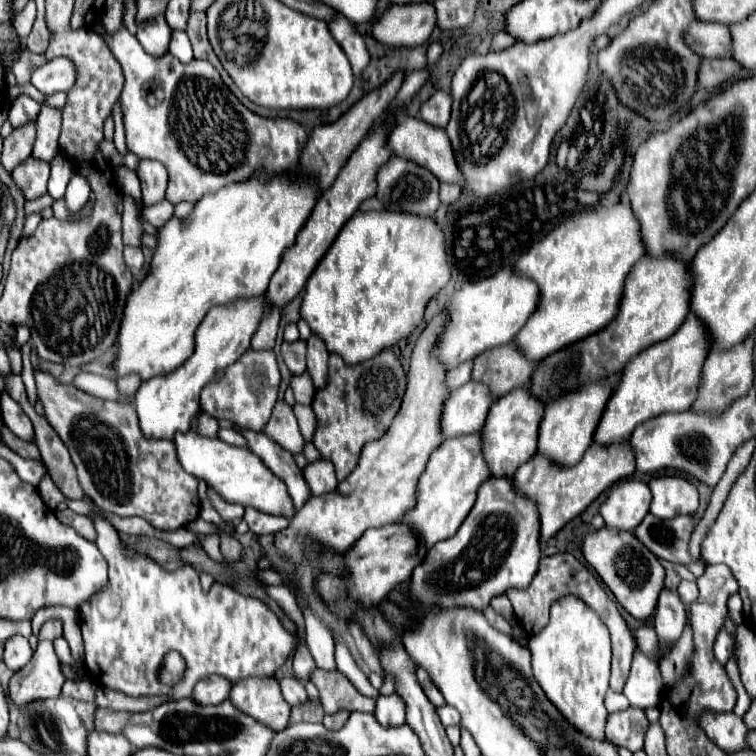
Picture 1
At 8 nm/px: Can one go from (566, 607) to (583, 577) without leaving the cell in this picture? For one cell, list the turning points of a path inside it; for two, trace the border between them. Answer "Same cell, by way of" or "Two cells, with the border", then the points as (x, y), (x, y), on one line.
Two cells, with the border (537, 634), (544, 630), (545, 626), (550, 622), (550, 609), (552, 605), (568, 595), (582, 600), (591, 610), (594, 610), (599, 615), (603, 624)

